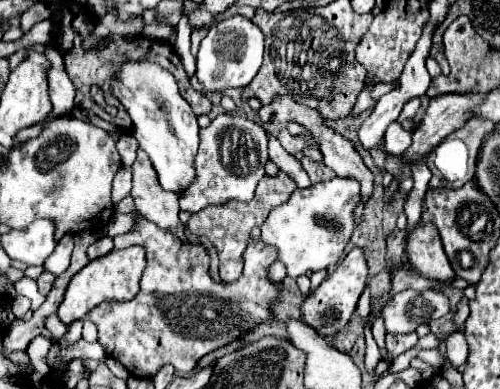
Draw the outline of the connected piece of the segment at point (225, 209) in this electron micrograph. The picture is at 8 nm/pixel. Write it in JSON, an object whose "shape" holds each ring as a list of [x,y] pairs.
{"shape":[[[279,171],[275,177],[269,177],[265,175],[255,191],[255,197],[245,203],[245,201],[227,201],[223,205],[209,205],[197,213],[191,215],[189,223],[187,223],[187,229],[197,235],[197,237],[207,237],[215,249],[217,249],[217,255],[219,255],[219,275],[221,275],[221,281],[225,283],[231,283],[235,281],[241,271],[243,271],[243,251],[245,251],[245,243],[249,239],[249,233],[253,227],[259,227],[269,211],[281,203],[285,203],[291,193],[295,189],[295,181],[285,173],[285,171]]]}

